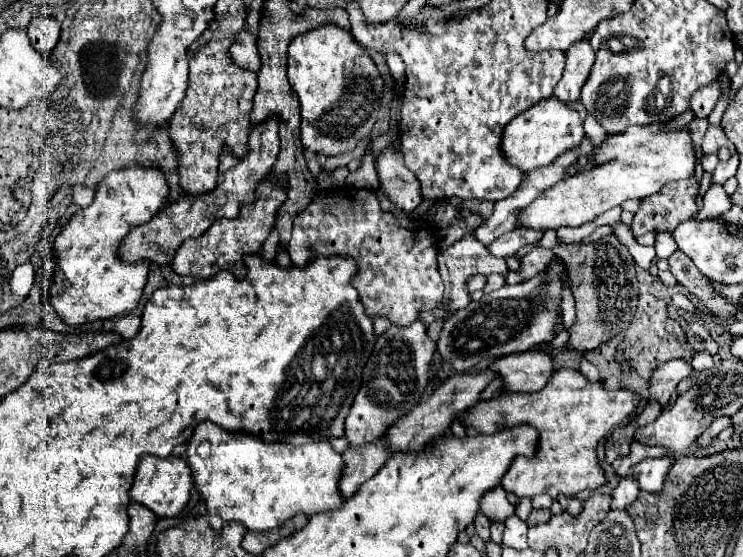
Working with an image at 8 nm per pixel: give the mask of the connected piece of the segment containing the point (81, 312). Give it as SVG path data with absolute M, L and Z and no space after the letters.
M129 167L125 171L113 171L97 187L95 199L87 209L79 209L63 231L55 239L55 277L47 295L47 303L63 319L63 323L75 327L97 319L111 319L123 313L131 313L143 295L143 287L149 273L149 263L121 263L117 259L117 247L131 227L147 223L163 205L169 187L161 171L149 171L147 167Z

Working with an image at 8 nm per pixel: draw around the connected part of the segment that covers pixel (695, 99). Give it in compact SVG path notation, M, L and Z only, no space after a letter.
M717 79L713 83L697 89L689 101L689 109L693 111L695 119L707 119L707 115L719 101L719 95L721 95L721 87L719 87Z

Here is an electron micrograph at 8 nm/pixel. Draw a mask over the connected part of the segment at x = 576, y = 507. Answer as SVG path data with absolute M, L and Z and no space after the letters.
M561 495L561 499L557 499L557 501L561 503L563 511L569 511L571 515L577 515L577 513L581 513L581 507L583 507L583 503L581 503L577 497L565 497L565 495Z

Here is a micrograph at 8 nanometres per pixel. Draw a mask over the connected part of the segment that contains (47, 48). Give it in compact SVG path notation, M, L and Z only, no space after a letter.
M37 17L37 19L31 19L29 27L27 27L27 35L31 39L31 45L45 57L49 55L57 41L59 41L59 23L51 17Z

